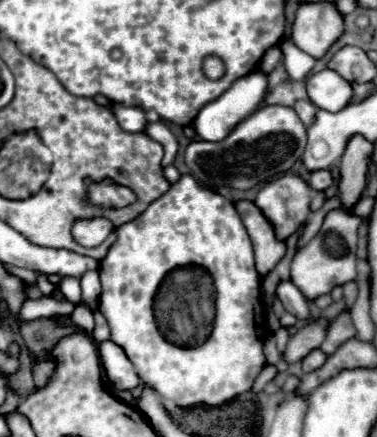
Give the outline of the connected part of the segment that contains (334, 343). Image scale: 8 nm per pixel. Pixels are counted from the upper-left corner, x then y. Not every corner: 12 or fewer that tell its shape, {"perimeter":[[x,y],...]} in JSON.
{"perimeter":[[349,312],[331,322],[321,350],[333,354],[343,342],[355,338]]}

